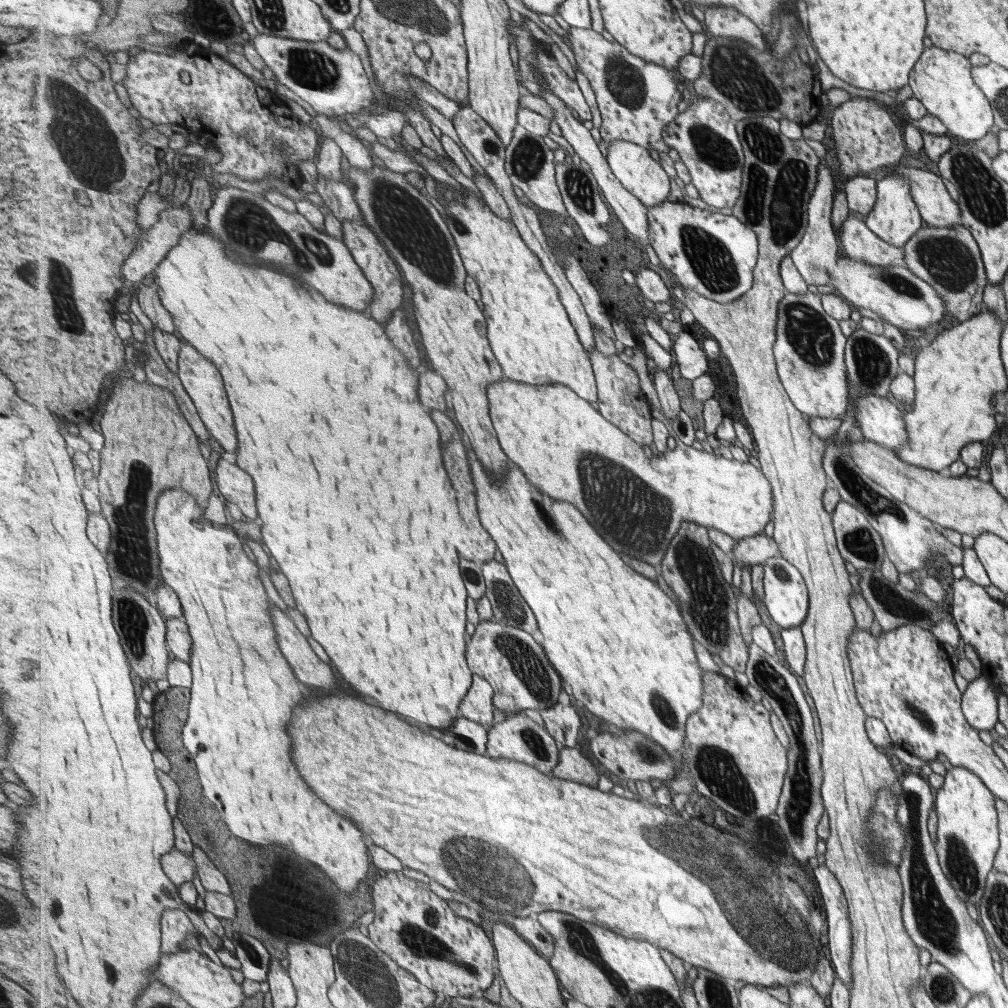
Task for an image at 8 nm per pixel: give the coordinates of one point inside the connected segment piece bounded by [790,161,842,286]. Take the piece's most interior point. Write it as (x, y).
(820, 250)

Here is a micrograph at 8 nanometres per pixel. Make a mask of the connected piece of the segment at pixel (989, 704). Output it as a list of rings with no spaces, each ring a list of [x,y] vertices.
[[[979,675],[967,683],[960,705],[965,720],[968,720],[974,729],[986,732],[998,722],[997,695],[987,676]]]

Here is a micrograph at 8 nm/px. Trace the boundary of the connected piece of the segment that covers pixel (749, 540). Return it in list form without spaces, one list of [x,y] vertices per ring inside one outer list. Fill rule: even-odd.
[[[761,533],[736,541],[734,551],[730,555],[735,562],[745,562],[752,566],[755,564],[765,564],[770,558],[780,556],[778,542]]]

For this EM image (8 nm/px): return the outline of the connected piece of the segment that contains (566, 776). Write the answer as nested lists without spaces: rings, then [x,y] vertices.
[[[579,747],[560,750],[560,763],[554,768],[552,775],[563,780],[577,781],[591,788],[597,788],[596,784],[599,784],[599,772]]]

